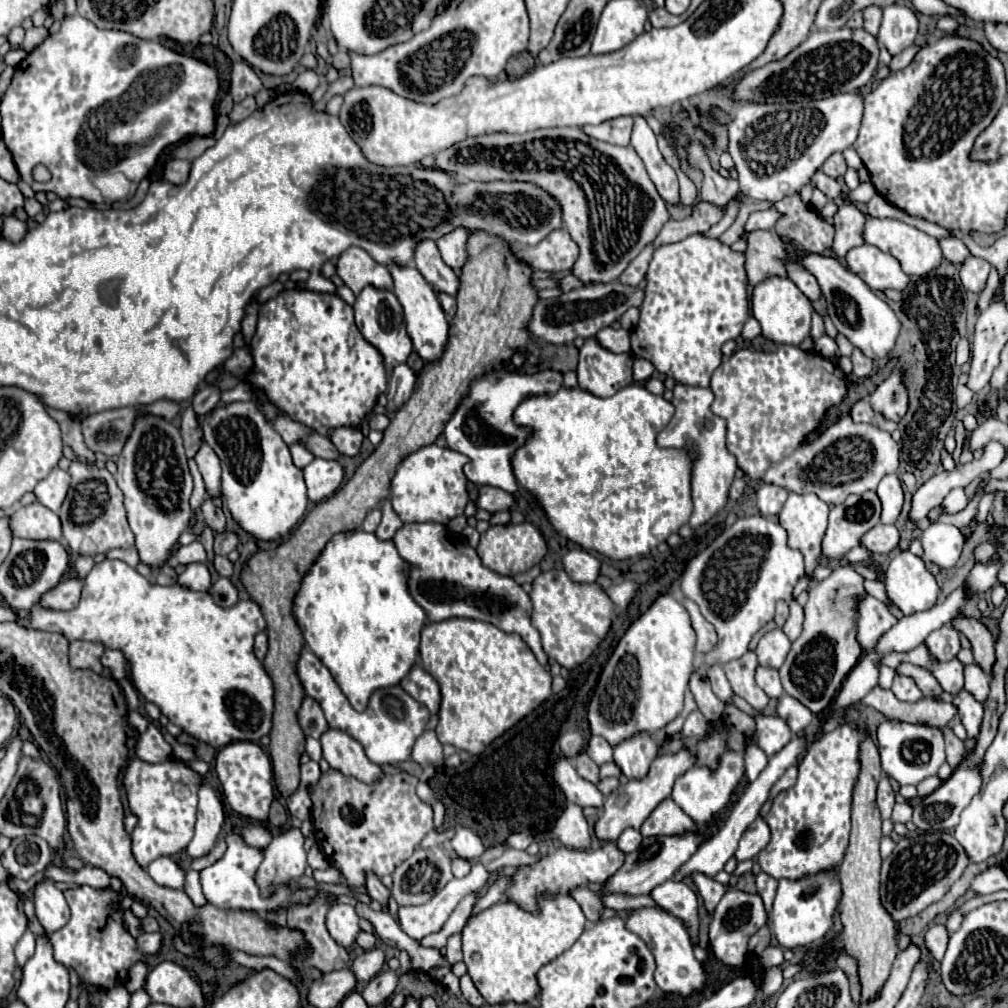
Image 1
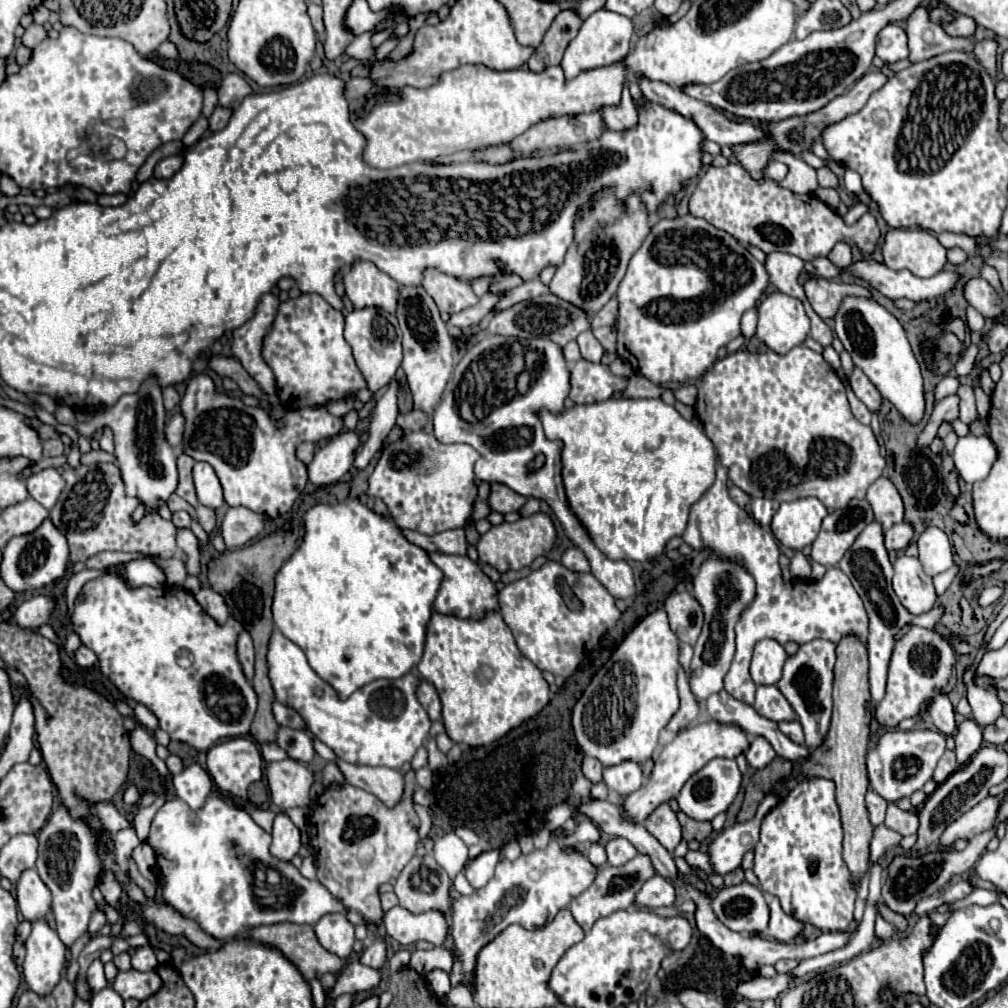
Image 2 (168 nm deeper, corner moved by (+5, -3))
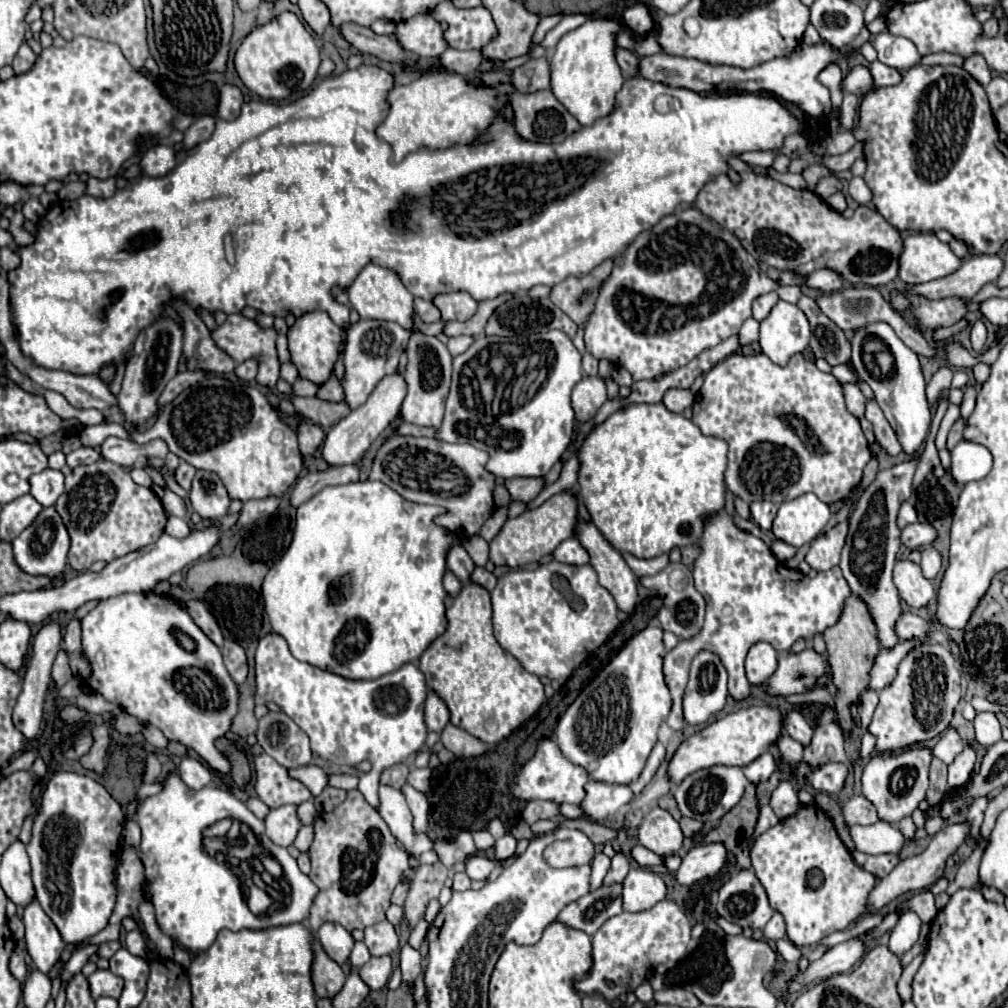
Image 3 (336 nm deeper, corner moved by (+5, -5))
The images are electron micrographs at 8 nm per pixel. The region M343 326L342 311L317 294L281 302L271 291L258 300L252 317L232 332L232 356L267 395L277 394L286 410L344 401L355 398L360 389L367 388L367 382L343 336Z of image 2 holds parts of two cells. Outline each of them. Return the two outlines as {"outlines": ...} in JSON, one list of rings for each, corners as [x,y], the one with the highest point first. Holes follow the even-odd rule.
{"outlines":[[[[274,291],[261,296],[252,317],[241,327],[234,329],[230,341],[233,358],[241,363],[269,396],[277,394],[277,387],[272,369],[262,358],[261,348],[264,335],[271,329],[280,302]]],[[[302,294],[279,303],[271,329],[264,335],[261,354],[273,371],[281,407],[291,410],[325,406],[329,402],[355,398],[360,389],[367,388],[366,378],[356,366],[351,347],[343,336],[343,326],[342,311],[334,309],[317,294]]]]}

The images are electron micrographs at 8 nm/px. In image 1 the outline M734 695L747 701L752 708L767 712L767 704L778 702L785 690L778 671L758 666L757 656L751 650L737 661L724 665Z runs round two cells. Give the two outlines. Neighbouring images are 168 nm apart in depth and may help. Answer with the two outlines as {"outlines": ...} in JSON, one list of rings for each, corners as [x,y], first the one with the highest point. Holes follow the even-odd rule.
{"outlines":[[[[751,650],[743,654],[737,661],[724,665],[727,679],[731,684],[734,695],[747,701],[752,708],[767,712],[767,704],[772,704],[767,694],[757,684],[756,669],[758,667],[757,656]]],[[[758,666],[756,669],[756,681],[773,703],[778,702],[786,694],[776,670]]]]}

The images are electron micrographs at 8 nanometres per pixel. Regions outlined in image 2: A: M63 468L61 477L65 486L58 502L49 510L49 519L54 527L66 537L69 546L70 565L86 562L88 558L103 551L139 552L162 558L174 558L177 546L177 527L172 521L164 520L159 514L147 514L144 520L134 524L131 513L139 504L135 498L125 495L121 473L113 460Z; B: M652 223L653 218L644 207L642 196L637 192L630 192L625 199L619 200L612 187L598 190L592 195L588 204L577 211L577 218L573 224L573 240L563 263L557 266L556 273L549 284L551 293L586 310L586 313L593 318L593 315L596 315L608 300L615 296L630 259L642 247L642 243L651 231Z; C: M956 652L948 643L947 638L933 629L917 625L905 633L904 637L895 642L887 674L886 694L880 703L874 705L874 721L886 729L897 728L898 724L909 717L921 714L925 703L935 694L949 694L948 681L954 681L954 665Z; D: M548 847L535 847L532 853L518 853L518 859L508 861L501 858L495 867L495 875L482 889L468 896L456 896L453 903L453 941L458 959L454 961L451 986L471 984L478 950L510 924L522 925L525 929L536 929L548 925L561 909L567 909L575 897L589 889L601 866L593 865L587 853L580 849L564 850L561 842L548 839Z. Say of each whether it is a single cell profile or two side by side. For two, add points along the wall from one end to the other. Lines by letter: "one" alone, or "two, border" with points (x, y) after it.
A: one
B: one
C: one
D: one

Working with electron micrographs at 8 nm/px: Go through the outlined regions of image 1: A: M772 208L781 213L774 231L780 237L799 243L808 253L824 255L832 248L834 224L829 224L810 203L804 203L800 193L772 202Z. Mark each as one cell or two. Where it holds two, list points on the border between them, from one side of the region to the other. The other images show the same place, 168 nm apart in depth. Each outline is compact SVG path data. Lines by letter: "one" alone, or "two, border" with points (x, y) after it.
A: one

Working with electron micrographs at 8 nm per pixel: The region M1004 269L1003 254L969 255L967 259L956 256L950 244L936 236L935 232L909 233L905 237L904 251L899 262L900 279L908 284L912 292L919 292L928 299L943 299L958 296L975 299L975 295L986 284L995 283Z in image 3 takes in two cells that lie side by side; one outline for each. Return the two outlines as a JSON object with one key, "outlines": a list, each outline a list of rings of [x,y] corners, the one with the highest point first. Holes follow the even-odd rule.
{"outlines":[[[[935,232],[909,233],[899,262],[900,279],[908,287],[954,274],[963,260]]],[[[1003,254],[969,255],[963,259],[962,266],[956,272],[942,279],[911,286],[912,292],[919,292],[928,299],[943,299],[958,296],[975,299],[975,295],[986,284],[995,283],[1004,269]]]]}

